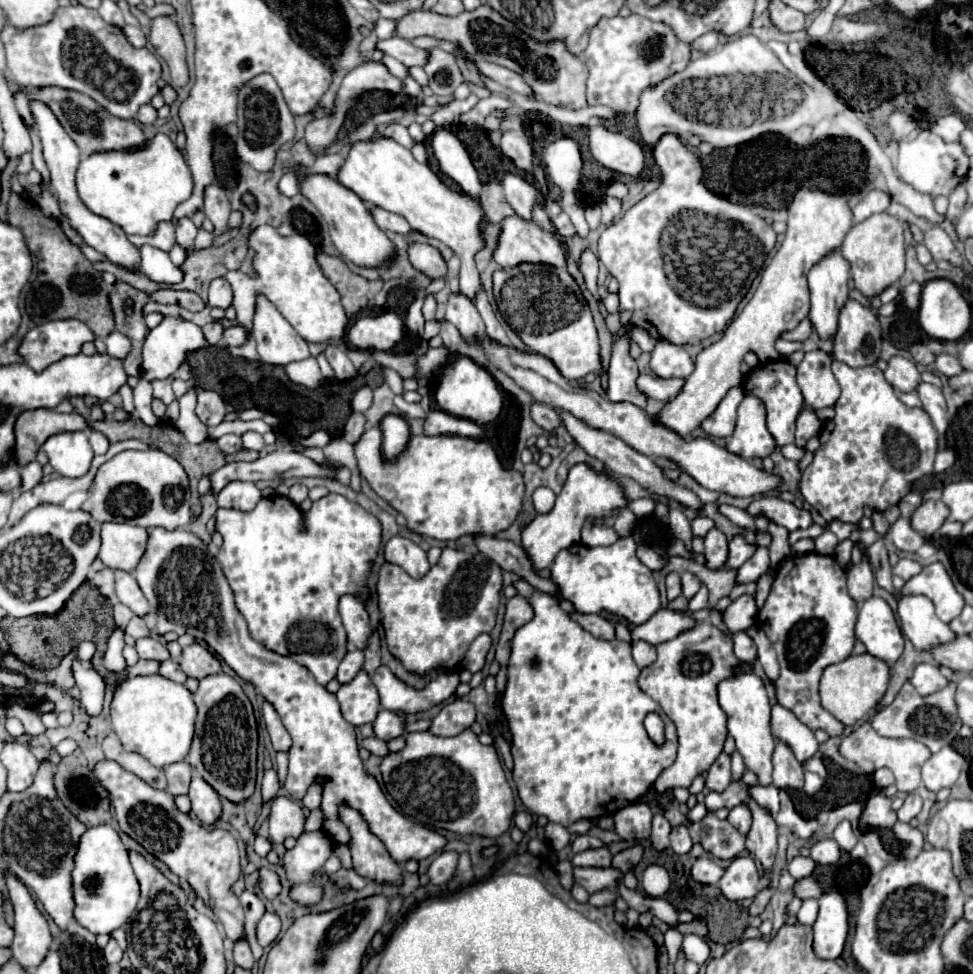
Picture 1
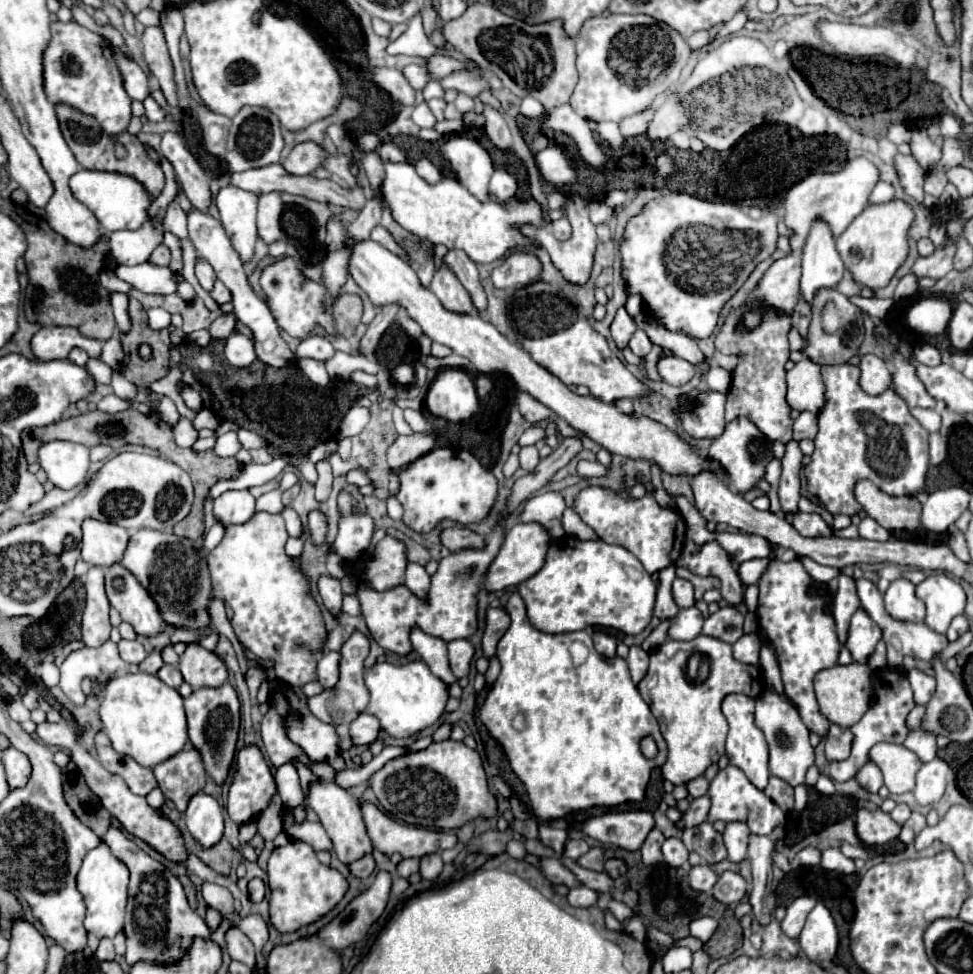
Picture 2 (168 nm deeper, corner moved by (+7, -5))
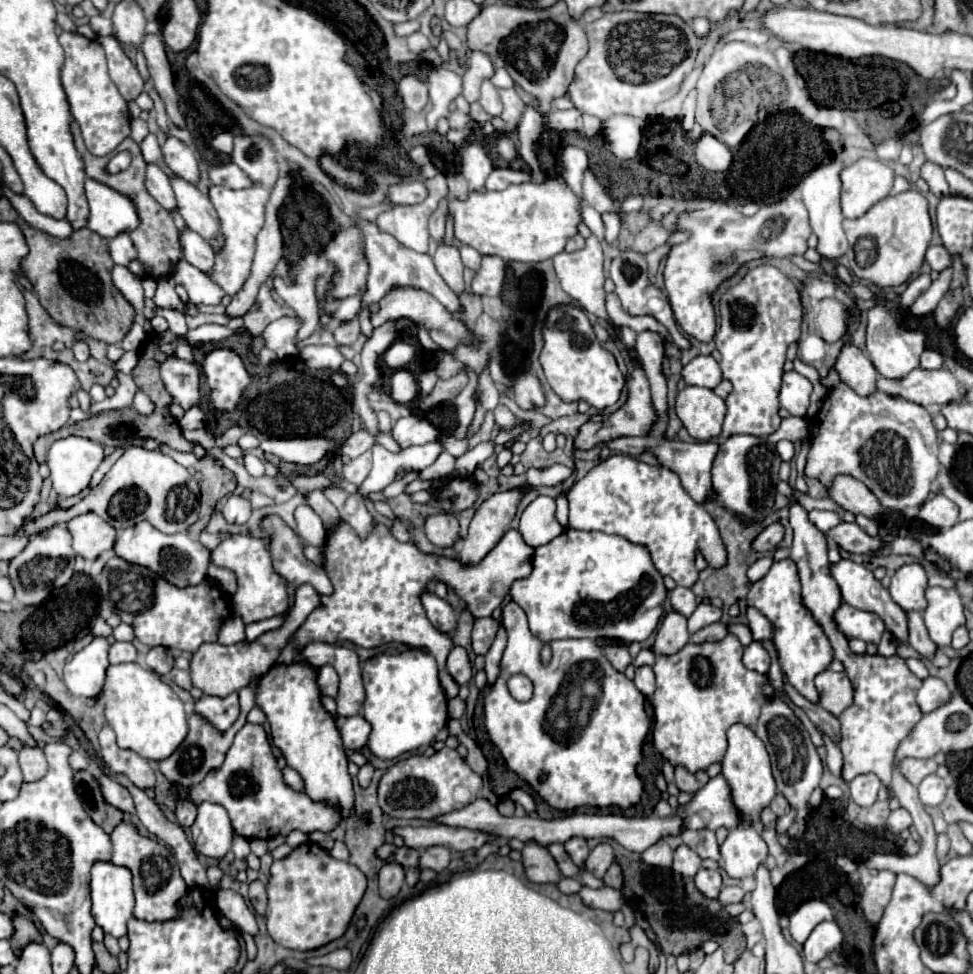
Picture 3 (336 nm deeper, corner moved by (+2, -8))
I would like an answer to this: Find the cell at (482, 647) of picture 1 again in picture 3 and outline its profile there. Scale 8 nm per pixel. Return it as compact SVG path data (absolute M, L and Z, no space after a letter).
M453 647L448 655L448 672L462 686L472 678L472 664L467 651L461 647Z

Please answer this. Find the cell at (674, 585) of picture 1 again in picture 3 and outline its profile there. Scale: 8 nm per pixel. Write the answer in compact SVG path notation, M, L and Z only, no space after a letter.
M670 610L662 620L652 650L656 654L674 654L680 648L684 648L688 642L690 642L690 634L686 630L686 618L680 612Z

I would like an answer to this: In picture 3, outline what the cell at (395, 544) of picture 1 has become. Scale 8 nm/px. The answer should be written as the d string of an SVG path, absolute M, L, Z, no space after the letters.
M428 590L422 592L420 600L434 628L438 628L440 632L450 632L452 628L456 628L456 614L446 600L438 598L434 592L428 592Z

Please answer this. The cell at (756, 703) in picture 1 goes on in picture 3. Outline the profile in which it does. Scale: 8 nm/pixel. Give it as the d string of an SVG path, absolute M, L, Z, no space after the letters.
M734 724L728 730L728 752L722 762L722 774L728 778L728 784L732 788L734 804L742 814L742 820L746 824L752 824L758 820L758 814L764 806L770 804L770 800L776 796L776 784L770 774L770 756L766 752L766 746L756 736L756 732L746 724Z

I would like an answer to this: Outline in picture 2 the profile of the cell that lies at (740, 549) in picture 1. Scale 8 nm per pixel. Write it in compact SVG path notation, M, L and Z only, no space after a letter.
M713 533L713 535L717 535L715 541L739 563L755 557L769 557L773 553L771 543L761 535L749 533Z

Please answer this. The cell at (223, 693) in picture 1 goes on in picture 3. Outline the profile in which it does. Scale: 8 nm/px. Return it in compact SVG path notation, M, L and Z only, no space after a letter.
M230 694L226 698L218 696L202 696L194 702L194 712L204 716L218 732L226 732L238 718L240 706L238 706L238 694Z

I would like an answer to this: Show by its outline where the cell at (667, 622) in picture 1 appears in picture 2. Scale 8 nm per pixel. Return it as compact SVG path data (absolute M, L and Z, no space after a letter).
M697 607L681 609L669 629L669 637L679 641L691 641L701 633L701 627L703 627L703 615Z

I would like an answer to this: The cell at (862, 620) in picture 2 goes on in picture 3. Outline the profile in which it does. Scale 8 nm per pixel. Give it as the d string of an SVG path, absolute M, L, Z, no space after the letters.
M842 604L842 608L838 608L834 618L836 618L838 628L848 638L860 638L860 640L872 642L872 644L878 644L884 630L886 630L878 616L874 616L870 612L856 610L856 608L848 606L848 604Z

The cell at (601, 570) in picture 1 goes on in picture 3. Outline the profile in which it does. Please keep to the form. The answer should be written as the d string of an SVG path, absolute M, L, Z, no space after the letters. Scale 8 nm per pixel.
M568 528L558 538L554 538L552 542L536 548L534 558L532 558L532 566L534 566L534 572L528 578L516 580L512 584L510 596L512 596L512 600L516 604L522 606L522 610L528 616L528 624L530 624L532 634L538 636L542 642L550 642L550 640L558 640L558 638L616 638L616 640L622 640L626 644L630 644L630 642L644 642L654 632L654 628L658 626L658 622L660 622L660 618L664 614L662 606L664 606L664 598L666 598L666 588L662 584L660 572L654 568L646 548L642 548L638 544L630 544L622 536L610 536L610 534L604 534L604 532L582 532L582 530Z

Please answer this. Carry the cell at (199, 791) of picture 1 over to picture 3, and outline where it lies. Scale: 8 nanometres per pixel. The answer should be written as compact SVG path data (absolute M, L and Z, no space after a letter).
M202 802L198 806L198 816L192 824L192 842L196 852L222 860L230 850L234 838L234 828L230 824L228 812L220 804Z

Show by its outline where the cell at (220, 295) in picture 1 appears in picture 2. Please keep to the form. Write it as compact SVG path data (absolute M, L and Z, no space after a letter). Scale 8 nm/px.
M197 259L195 261L195 275L197 275L197 279L199 279L199 283L203 285L203 289L211 289L213 287L213 283L215 283L215 273L213 273L213 267L205 261L205 259Z

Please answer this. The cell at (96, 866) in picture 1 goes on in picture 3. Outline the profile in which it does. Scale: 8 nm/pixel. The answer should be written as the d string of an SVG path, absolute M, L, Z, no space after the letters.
M94 862L90 888L92 888L92 916L96 924L104 930L104 934L122 938L126 934L126 922L132 918L132 908L134 908L132 872L112 862Z

